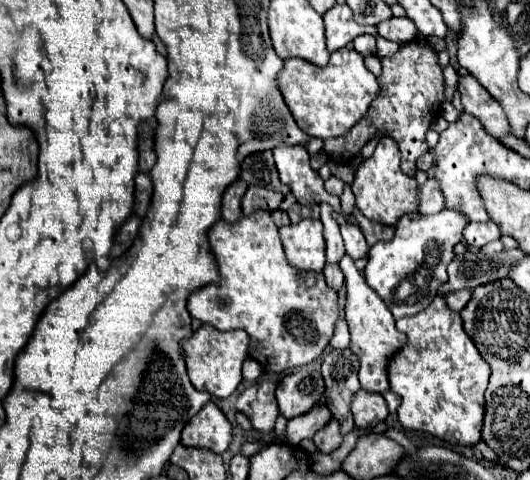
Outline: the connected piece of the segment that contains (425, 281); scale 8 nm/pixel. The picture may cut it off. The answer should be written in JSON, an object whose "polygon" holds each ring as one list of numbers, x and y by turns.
{"polygon":[[443,209,437,215,405,215,397,223,393,241,377,243,369,249,365,279,385,301,395,319,415,315,433,301,437,287,447,281,445,269,453,259,453,247,461,241,467,223,467,217,453,209]]}

